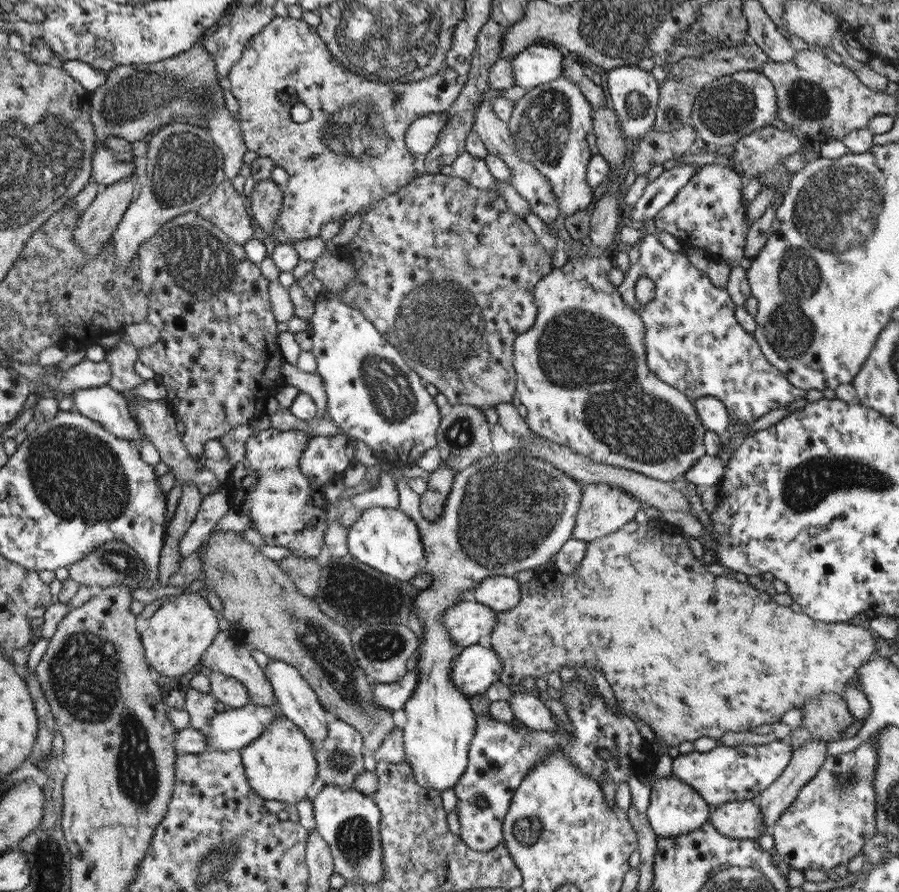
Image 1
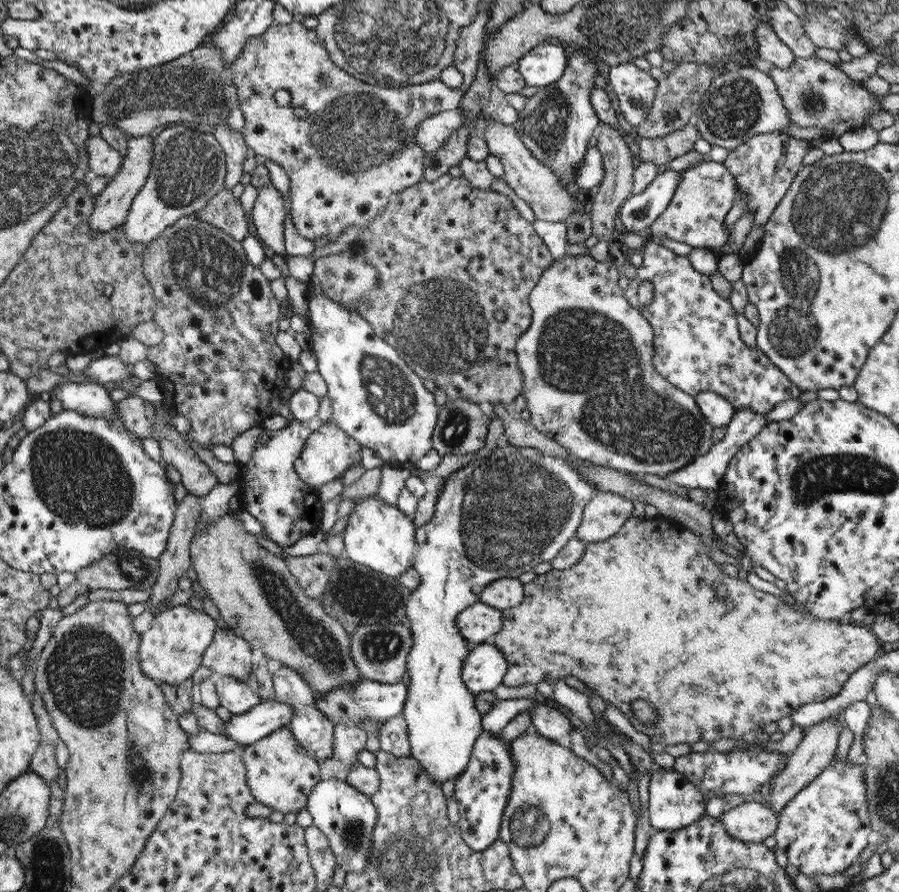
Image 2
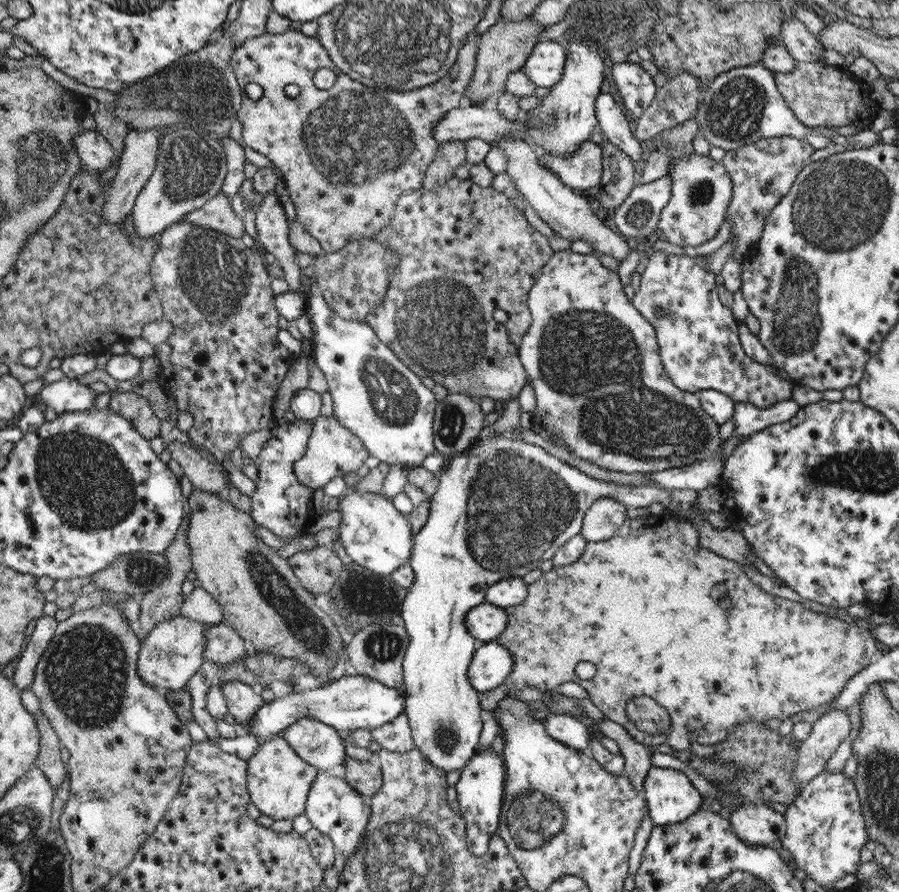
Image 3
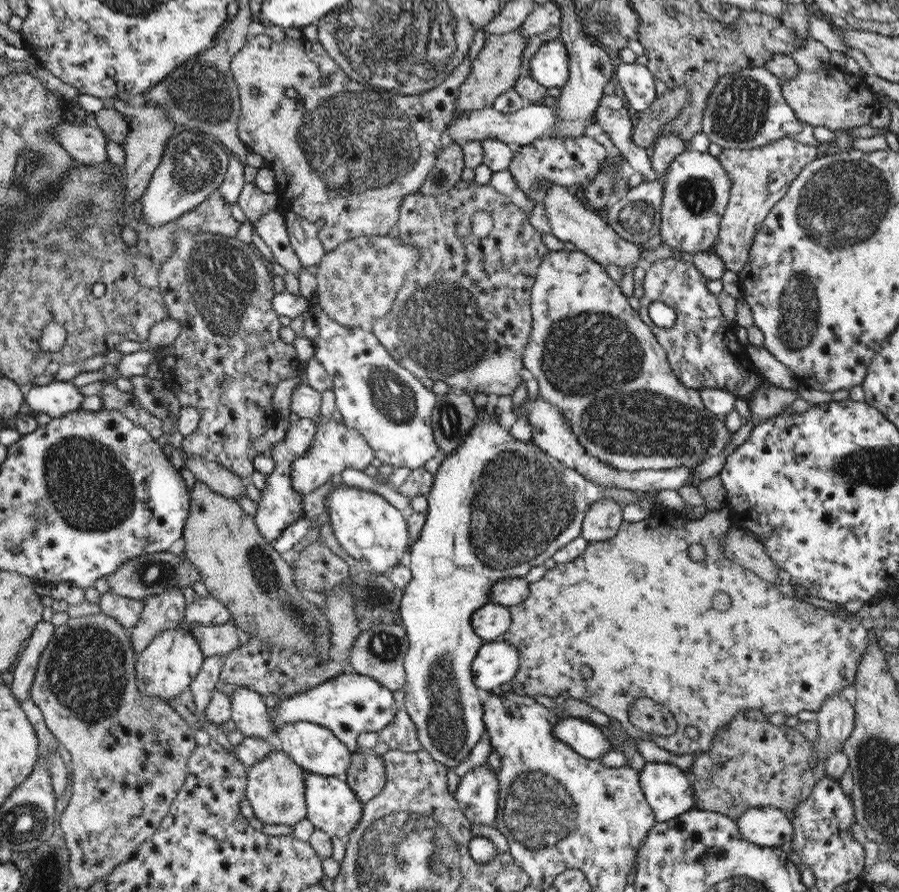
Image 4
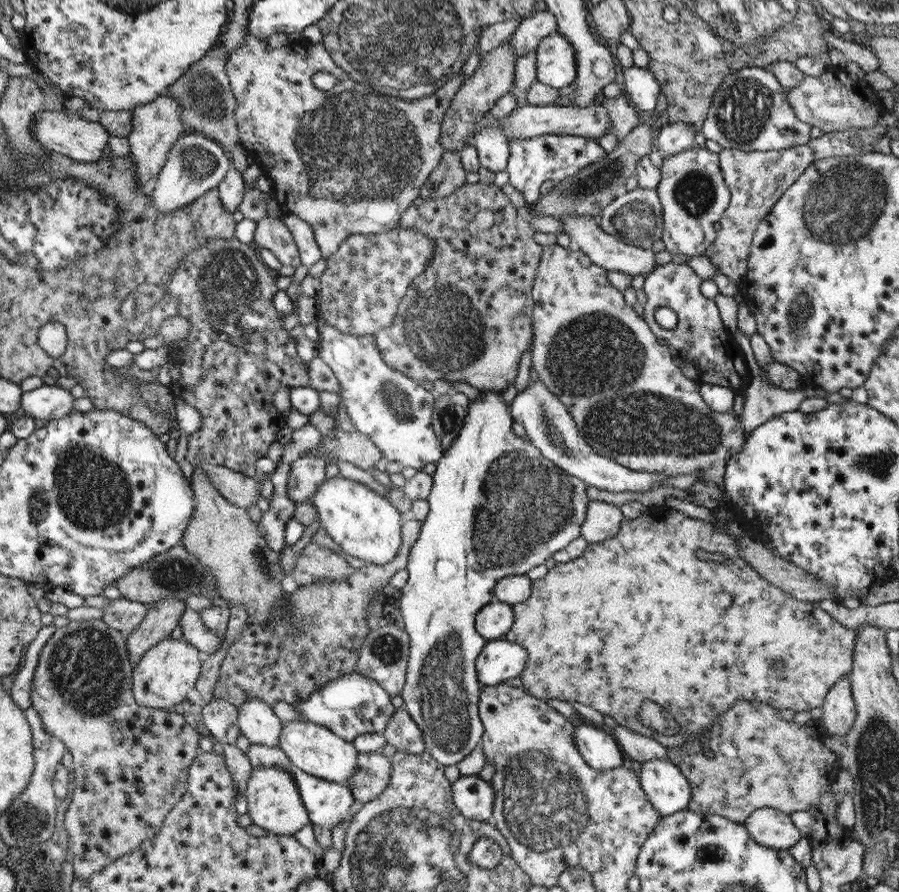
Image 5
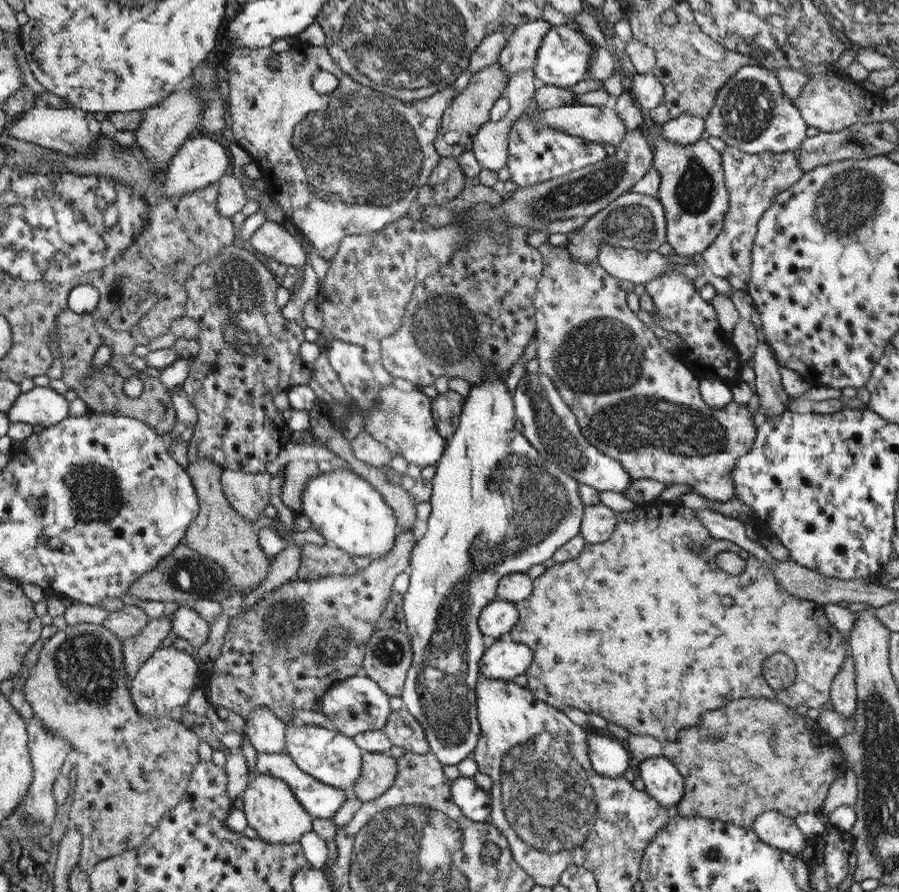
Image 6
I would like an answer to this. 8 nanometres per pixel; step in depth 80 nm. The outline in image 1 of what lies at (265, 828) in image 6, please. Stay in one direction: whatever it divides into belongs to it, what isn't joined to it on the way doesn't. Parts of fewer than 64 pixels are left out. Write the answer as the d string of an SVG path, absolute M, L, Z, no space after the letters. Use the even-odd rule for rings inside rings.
M283 714L277 716L258 739L240 750L252 787L266 800L280 800L292 806L302 802L318 775L313 746L294 721Z

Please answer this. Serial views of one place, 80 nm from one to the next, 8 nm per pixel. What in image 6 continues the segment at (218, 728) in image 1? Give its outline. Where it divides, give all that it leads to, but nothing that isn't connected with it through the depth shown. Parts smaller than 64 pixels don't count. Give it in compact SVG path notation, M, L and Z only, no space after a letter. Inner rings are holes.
M364 674L352 676L333 684L327 694L315 704L317 710L330 718L330 728L342 733L346 737L354 738L361 732L380 730L385 727L390 711L390 697L374 682Z

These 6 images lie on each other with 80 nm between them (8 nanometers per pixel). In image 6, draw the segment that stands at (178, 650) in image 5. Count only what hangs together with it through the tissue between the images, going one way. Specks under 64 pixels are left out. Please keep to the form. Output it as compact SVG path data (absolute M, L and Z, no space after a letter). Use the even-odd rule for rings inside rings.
M172 645L156 649L152 656L144 662L142 668L131 681L129 692L135 707L148 720L157 720L170 716L172 708L182 706L188 702L190 695L196 689L200 667L185 650L177 650Z

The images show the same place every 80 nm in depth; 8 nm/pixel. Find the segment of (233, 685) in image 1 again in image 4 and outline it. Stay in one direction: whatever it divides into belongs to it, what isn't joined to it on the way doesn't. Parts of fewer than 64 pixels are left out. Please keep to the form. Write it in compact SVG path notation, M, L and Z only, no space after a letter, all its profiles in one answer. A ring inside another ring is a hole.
M238 686L231 698L231 719L245 736L266 739L276 732L265 697L245 686Z

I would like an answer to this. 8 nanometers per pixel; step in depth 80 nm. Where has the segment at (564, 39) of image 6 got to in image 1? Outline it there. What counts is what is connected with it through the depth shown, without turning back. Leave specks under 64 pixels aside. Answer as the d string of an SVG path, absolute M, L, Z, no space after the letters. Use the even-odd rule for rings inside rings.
M533 45L509 61L516 86L526 91L553 82L563 75L563 54L553 46Z

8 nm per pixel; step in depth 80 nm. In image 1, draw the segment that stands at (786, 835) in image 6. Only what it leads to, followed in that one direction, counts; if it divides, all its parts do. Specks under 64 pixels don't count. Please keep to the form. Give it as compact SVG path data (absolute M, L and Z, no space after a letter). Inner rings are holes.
M756 800L729 802L722 808L713 808L710 822L724 836L736 839L755 839L765 830L763 814Z

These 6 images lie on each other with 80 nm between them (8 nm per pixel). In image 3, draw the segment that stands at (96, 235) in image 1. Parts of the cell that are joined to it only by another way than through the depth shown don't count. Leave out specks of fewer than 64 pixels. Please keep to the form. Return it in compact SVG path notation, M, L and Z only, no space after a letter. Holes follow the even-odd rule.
M157 128L130 130L125 138L125 148L119 155L117 175L109 185L109 193L103 208L103 219L107 223L120 223L133 212L135 200L154 172L158 159L158 148L164 133Z

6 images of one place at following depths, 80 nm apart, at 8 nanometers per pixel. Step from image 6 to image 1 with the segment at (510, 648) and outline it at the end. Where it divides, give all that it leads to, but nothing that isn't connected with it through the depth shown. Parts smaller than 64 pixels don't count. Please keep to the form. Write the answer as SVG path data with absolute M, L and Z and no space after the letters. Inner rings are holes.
M478 643L460 647L451 666L455 685L466 696L485 693L494 682L502 679L503 661L491 647Z

